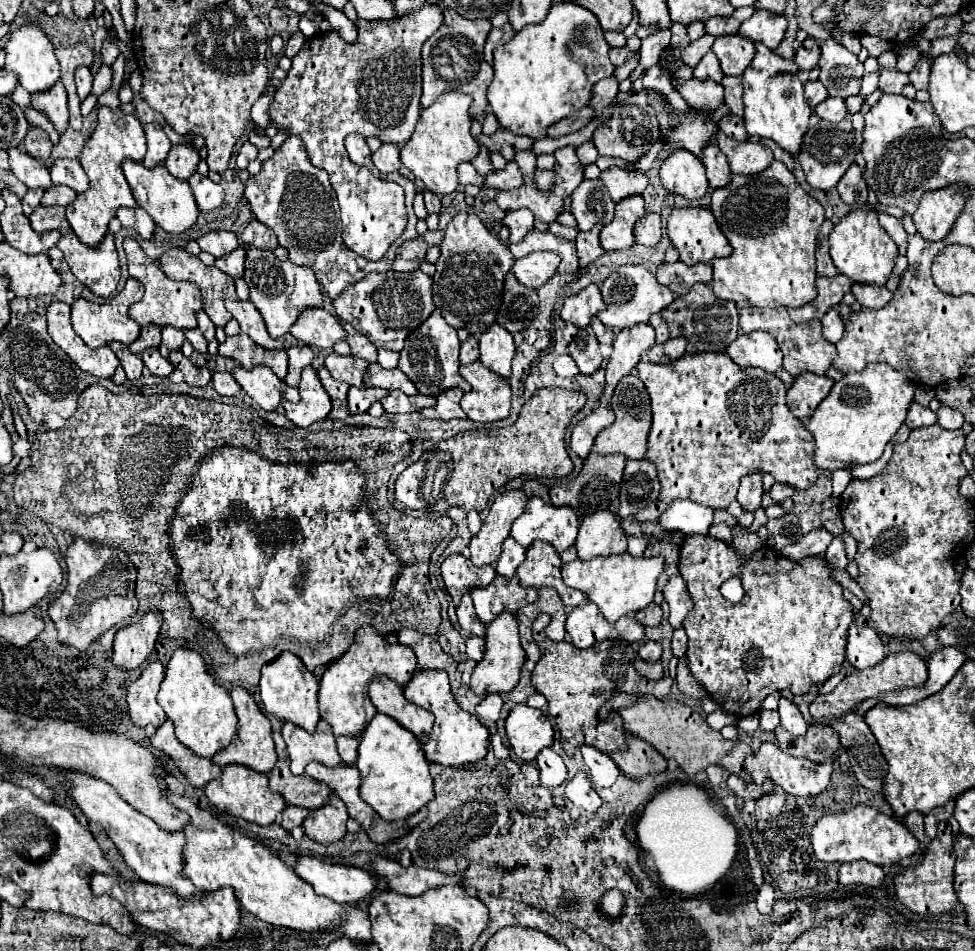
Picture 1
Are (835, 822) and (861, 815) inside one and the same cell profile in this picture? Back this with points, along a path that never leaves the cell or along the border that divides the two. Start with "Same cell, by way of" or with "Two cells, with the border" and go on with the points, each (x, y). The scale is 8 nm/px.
Same cell, by way of (849, 822)

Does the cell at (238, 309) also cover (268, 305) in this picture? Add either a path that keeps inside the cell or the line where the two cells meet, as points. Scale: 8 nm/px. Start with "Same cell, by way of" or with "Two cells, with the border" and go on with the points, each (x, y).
Two cells, with the border (250, 300), (263, 316), (269, 335), (273, 339), (284, 338)

